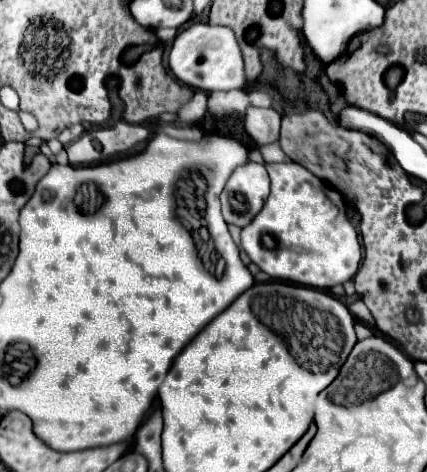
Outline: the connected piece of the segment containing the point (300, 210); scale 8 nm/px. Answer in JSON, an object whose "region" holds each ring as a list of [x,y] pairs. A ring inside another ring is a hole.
{"region":[[[295,162],[287,164],[265,164],[271,176],[271,194],[263,206],[263,210],[255,216],[255,220],[241,230],[241,246],[265,274],[275,280],[285,280],[301,286],[311,286],[319,290],[327,290],[335,284],[343,284],[351,280],[361,262],[361,244],[355,228],[347,218],[347,206],[333,206],[327,196],[327,184],[301,168]]]}

